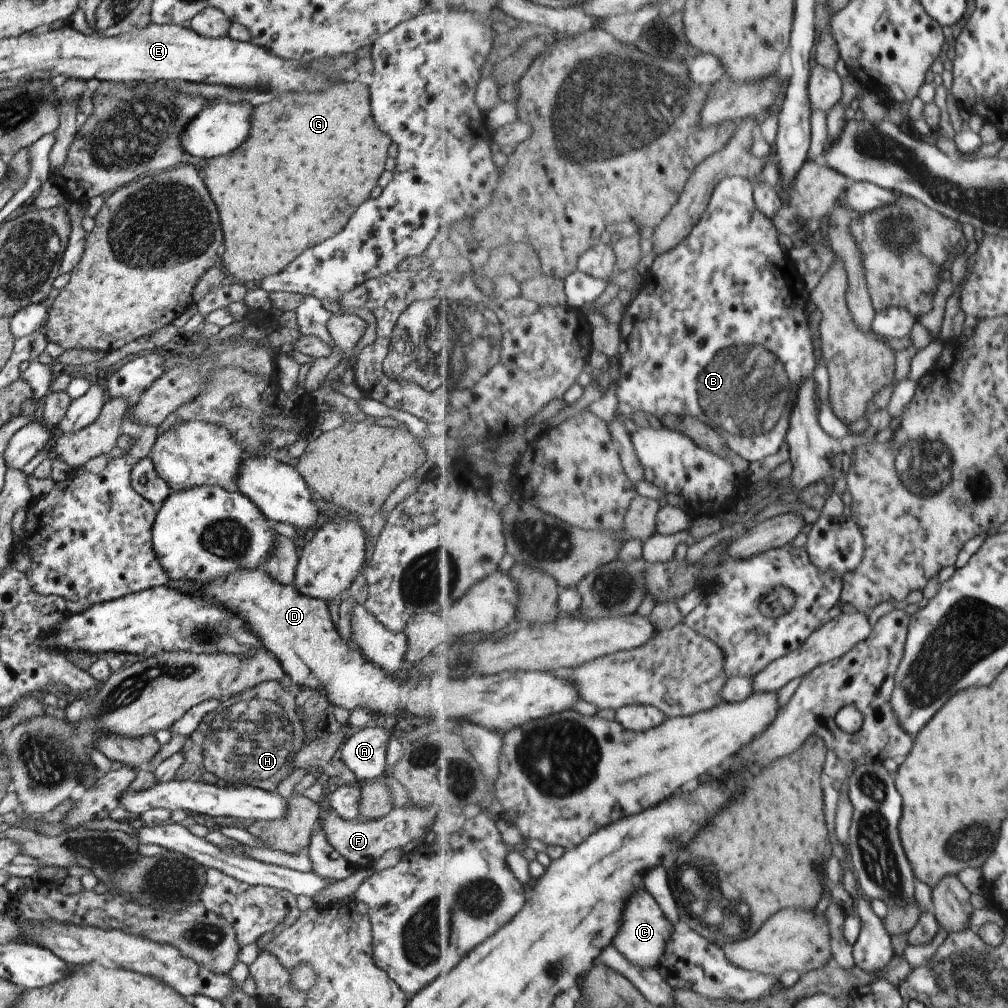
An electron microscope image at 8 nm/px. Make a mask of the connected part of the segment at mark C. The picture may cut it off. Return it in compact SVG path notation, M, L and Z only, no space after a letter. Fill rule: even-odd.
M644 888L636 892L636 896L630 898L628 908L624 912L624 924L620 928L620 934L616 938L616 946L620 952L631 960L635 965L650 968L656 967L660 957L667 951L667 944L674 932L674 923L666 916L660 902Z

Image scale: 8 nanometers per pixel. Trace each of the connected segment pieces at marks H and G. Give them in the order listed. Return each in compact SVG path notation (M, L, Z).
M268 681L242 691L239 695L224 698L219 706L201 721L199 727L187 736L182 749L185 761L175 778L217 785L250 785L269 793L276 791L278 784L291 773L295 754L303 745L306 736L302 721L296 715L294 697L295 692L291 687L278 681Z
M355 80L353 82L338 82L318 92L286 91L277 94L271 102L254 107L252 120L250 120L250 134L248 134L246 142L240 148L236 148L236 152L212 158L204 168L204 184L206 184L212 200L216 202L216 206L220 210L220 222L222 222L222 230L224 230L224 256L221 256L221 267L224 272L230 272L236 280L244 283L262 280L264 277L282 272L292 260L300 256L301 252L316 246L323 240L332 238L346 226L356 209L369 198L370 192L376 188L378 178L386 166L388 148L392 144L388 133L380 130L380 127L375 123L370 103L369 87Z

